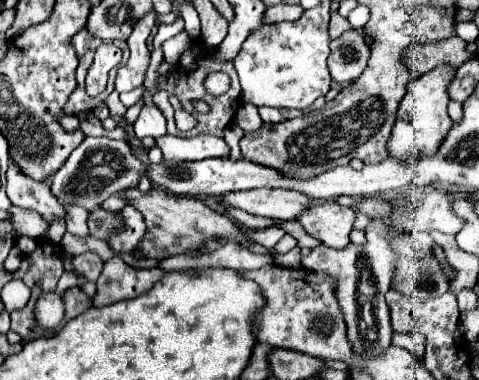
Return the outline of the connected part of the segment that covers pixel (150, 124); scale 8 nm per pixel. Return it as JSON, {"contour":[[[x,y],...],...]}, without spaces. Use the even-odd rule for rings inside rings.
{"contour":[[[155,105],[143,107],[143,111],[139,113],[139,117],[135,121],[135,137],[137,139],[143,139],[143,137],[157,139],[165,133],[167,133],[167,129],[165,129],[163,113]]]}

